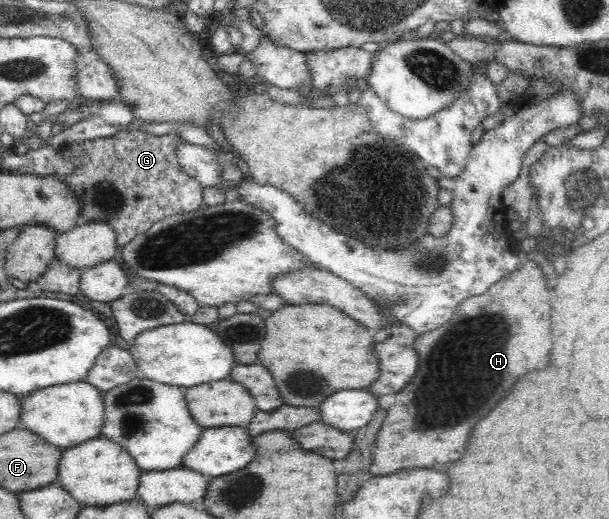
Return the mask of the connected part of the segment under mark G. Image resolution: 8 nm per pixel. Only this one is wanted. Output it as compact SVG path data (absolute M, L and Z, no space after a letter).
M127 130L59 148L60 156L74 161L76 167L61 180L80 203L80 221L106 223L116 233L116 244L124 246L164 217L201 208L201 184L183 171L176 158L177 144L182 141L175 132L156 136Z

